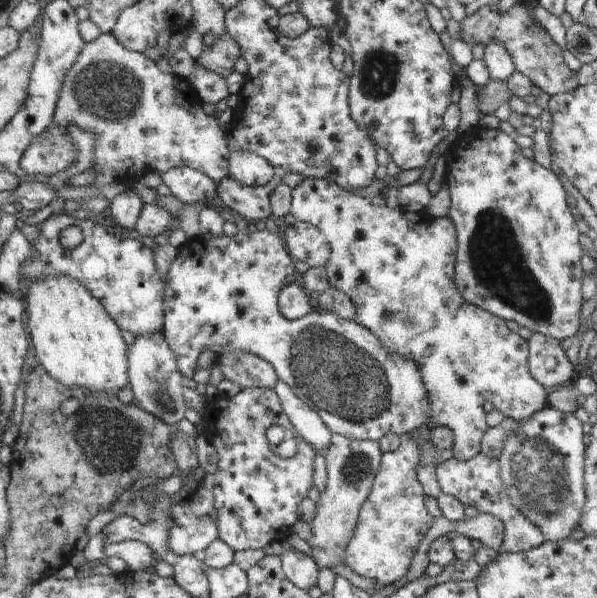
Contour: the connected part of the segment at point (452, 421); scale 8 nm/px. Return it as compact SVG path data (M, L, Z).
M307 178L302 181L299 186L292 189L292 215L297 220L312 223L317 226L317 229L323 234L327 240L329 248L329 259L324 265L327 281L331 288L341 290L353 303L354 312L356 313L356 321L373 333L387 349L396 352L398 356L404 357L406 360L411 360L417 368L420 375L422 386L426 393L426 402L428 403L428 416L426 422L412 429L408 434L416 441L420 456L418 457L416 467L416 478L419 485L422 487L424 495L429 497L437 497L440 491L440 485L436 478L437 457L440 451L430 440L430 433L433 428L445 426L452 432L452 456L461 460L468 460L480 451L480 439L483 433L488 428L484 420L484 412L481 406L485 401L489 401L493 405L493 409L502 413L505 418L513 418L518 422L527 419L535 412L541 410L547 405L547 391L541 387L530 375L527 369L528 343L516 333L511 332L506 326L505 321L487 313L485 310L479 309L477 306L466 302L461 294L454 286L454 263L456 256L456 231L453 222L445 216L443 218L434 218L423 211L420 213L409 212L405 207L398 205L395 208L387 208L384 198L378 197L361 197L351 194L337 185L337 183L329 183L321 178Z

